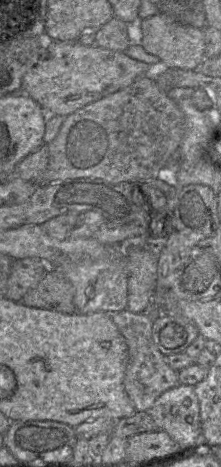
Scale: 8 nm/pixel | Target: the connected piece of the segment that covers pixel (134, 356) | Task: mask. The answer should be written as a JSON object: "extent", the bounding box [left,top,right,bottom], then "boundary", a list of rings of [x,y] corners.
{"extent":[106,311,180,411],"boundary":[[[106,311],[126,340],[128,347],[128,362],[124,377],[124,389],[136,411],[148,411],[155,400],[170,388],[180,385],[179,371],[173,370],[165,361],[152,338],[154,320],[143,313],[122,311]]]}

